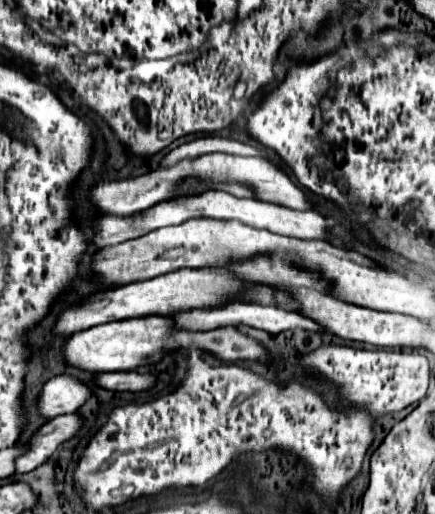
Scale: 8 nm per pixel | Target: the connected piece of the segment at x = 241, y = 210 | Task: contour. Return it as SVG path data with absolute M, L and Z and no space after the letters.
M206 191L202 195L192 195L192 197L180 197L174 201L162 201L156 203L148 209L142 209L138 213L132 213L128 217L118 217L118 215L104 215L98 221L96 235L94 235L94 245L98 249L118 245L136 237L142 237L154 229L168 227L168 225L180 225L188 219L194 217L210 217L210 219L238 219L244 225L250 225L254 229L266 229L270 233L278 235L288 235L288 237L298 237L298 239L326 239L326 221L316 213L316 211L298 211L290 209L284 205L276 203L266 203L258 199L240 199L234 197L226 191Z

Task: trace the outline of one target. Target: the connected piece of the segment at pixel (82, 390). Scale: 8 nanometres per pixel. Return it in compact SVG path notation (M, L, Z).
M72 375L52 377L40 393L40 413L46 419L74 413L90 399L90 385Z

